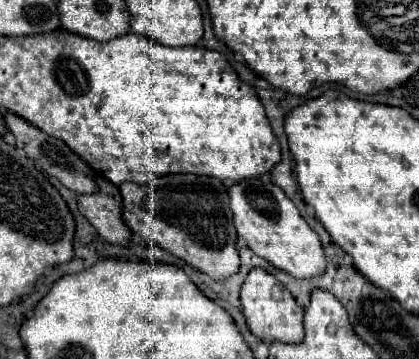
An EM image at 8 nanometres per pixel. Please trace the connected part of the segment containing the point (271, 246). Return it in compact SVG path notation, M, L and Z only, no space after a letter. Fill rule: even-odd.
M269 177L245 179L229 187L233 223L247 247L269 261L273 267L293 275L295 279L319 277L325 271L325 253L319 235L307 225L293 201Z

